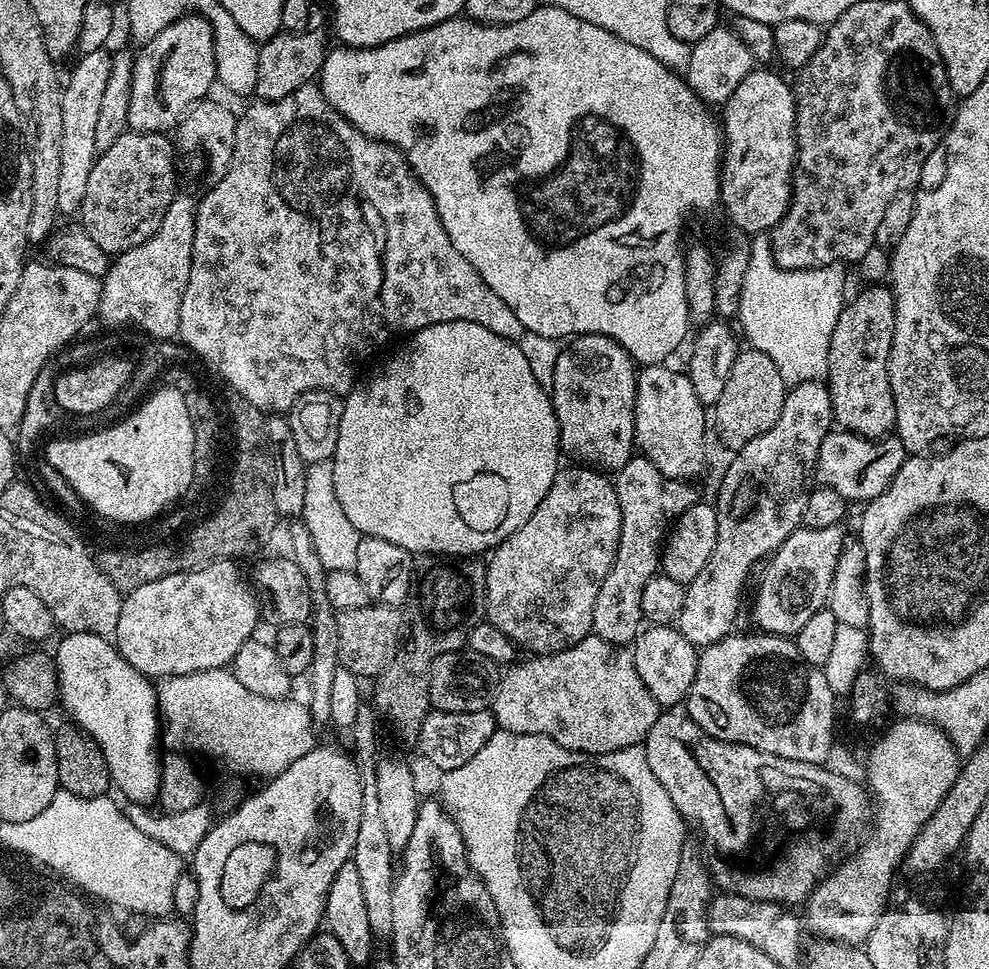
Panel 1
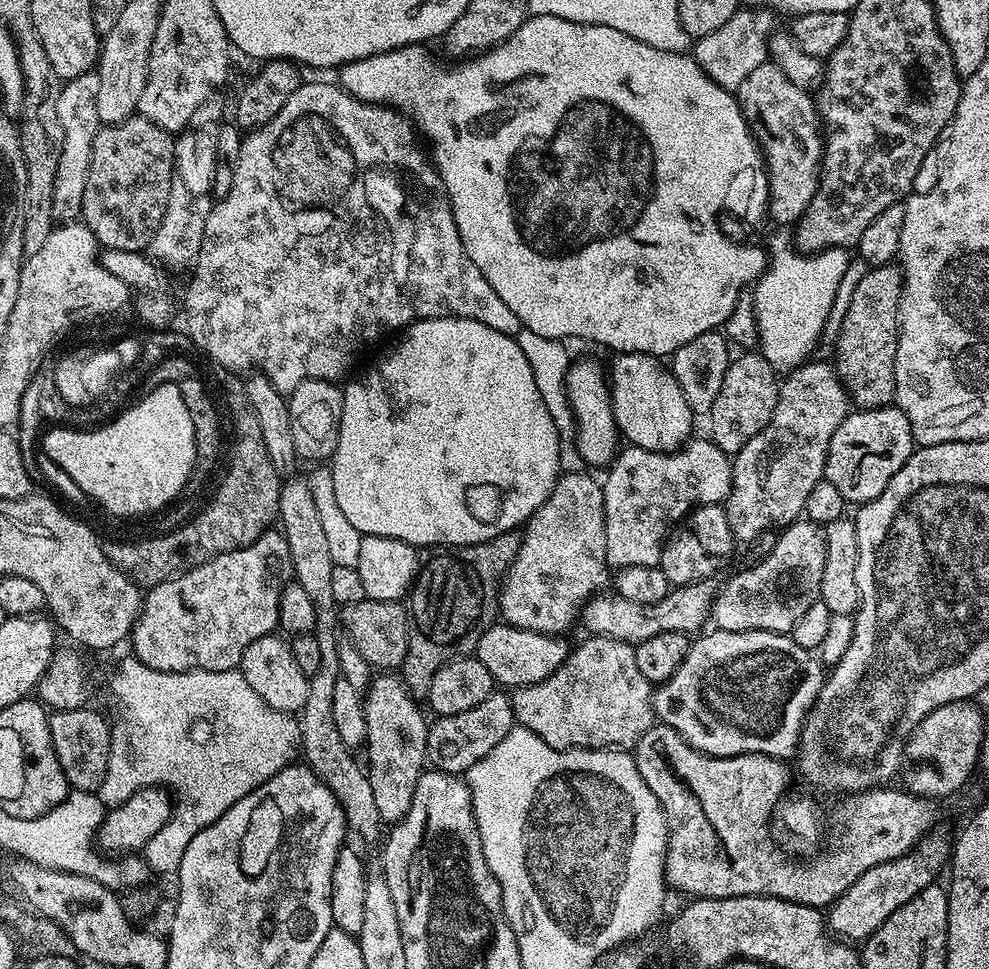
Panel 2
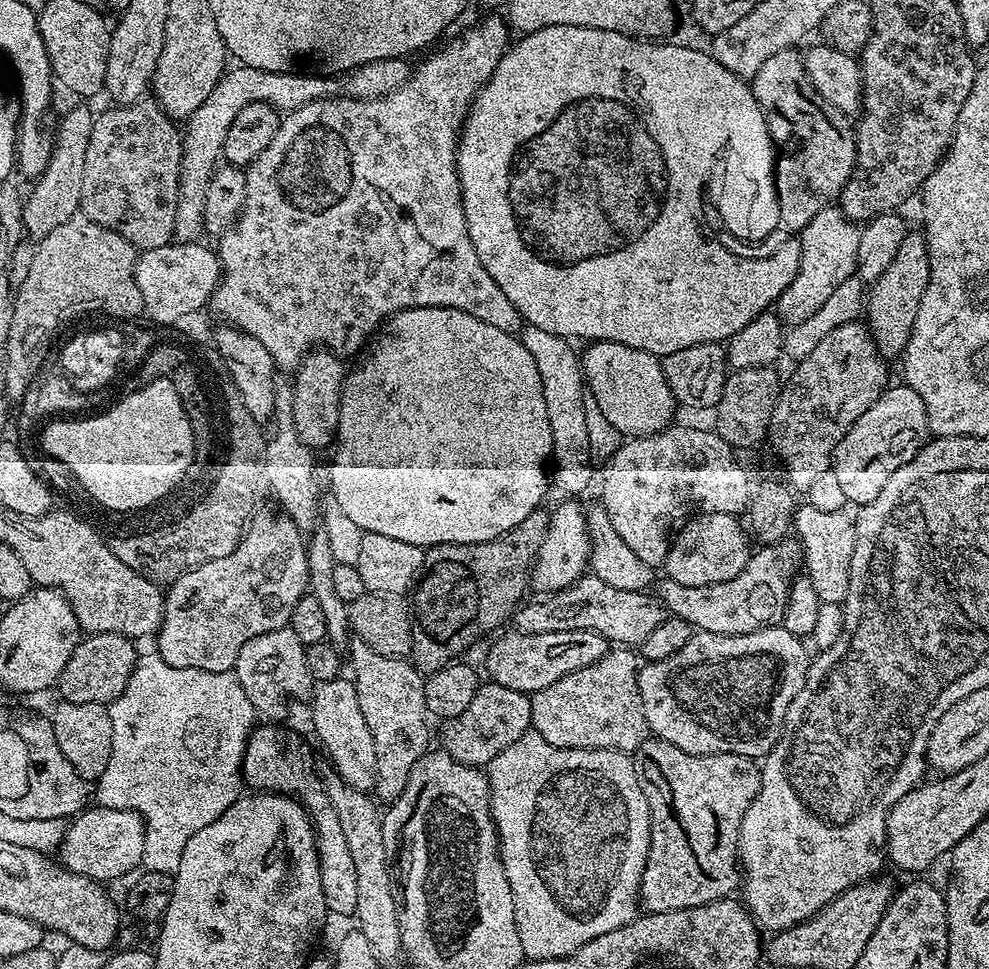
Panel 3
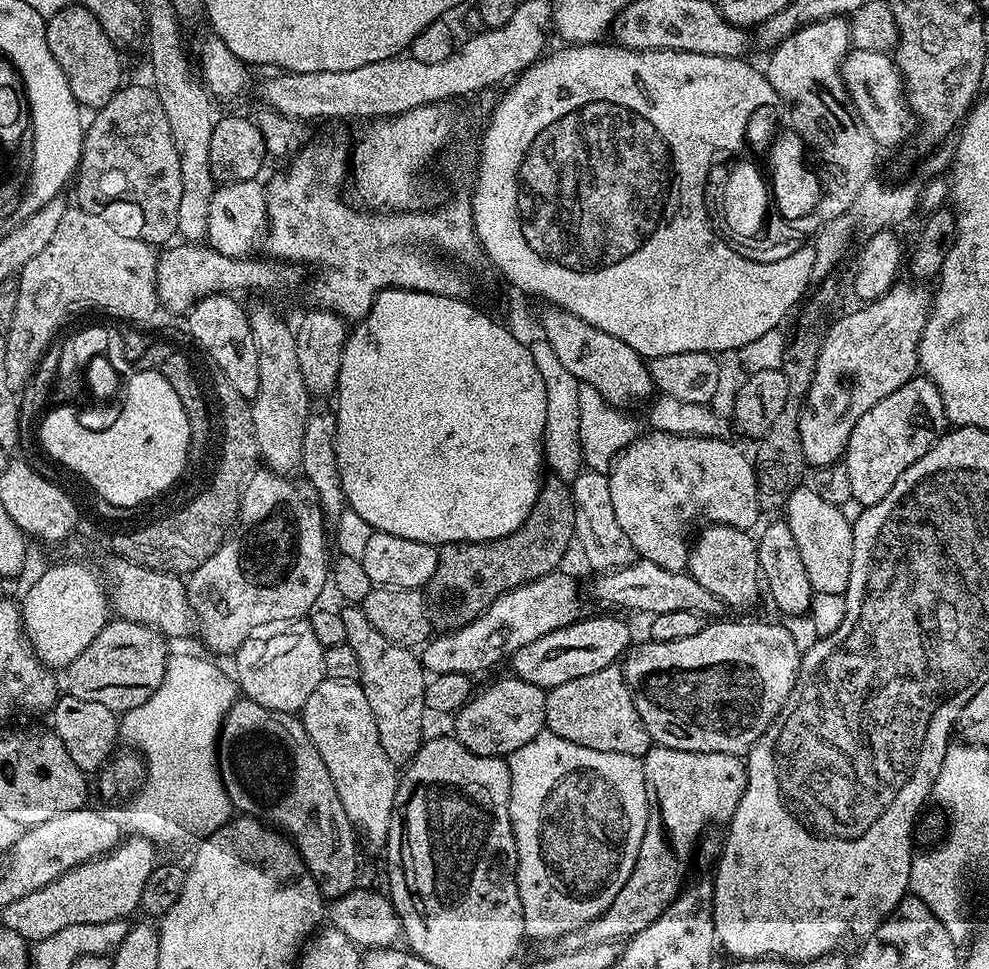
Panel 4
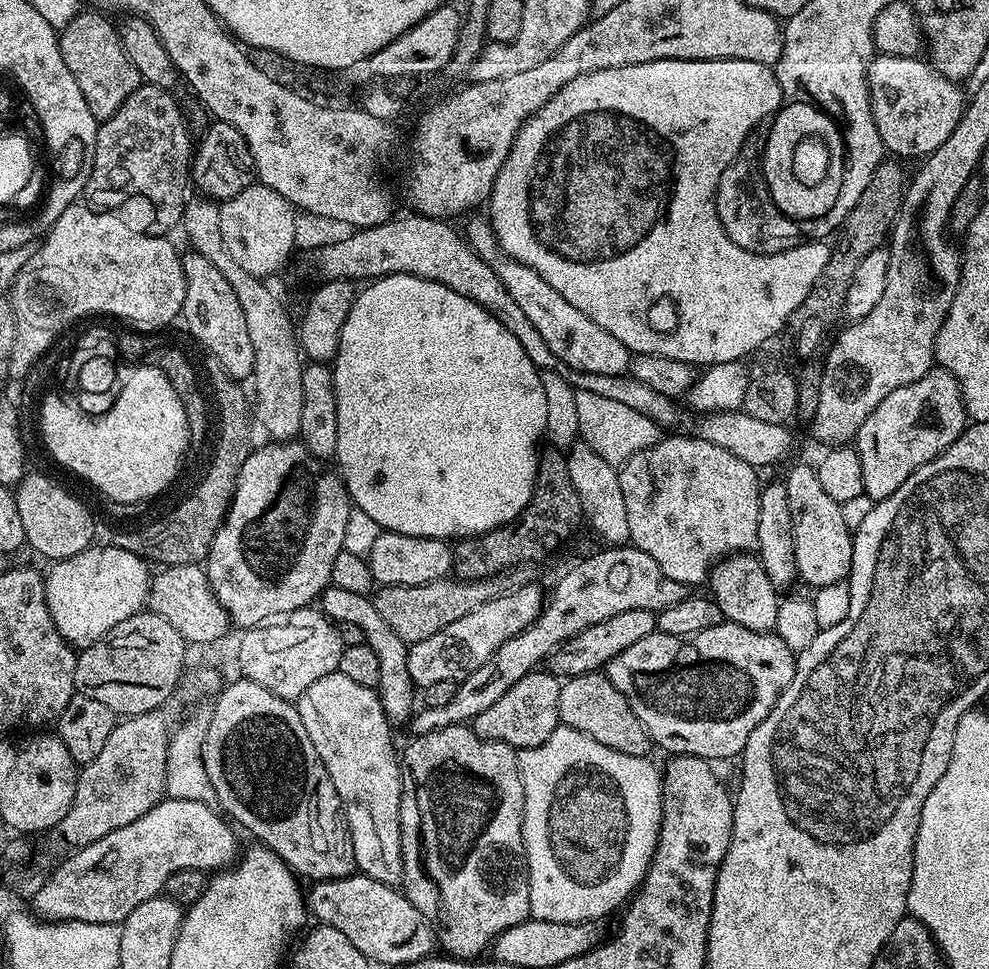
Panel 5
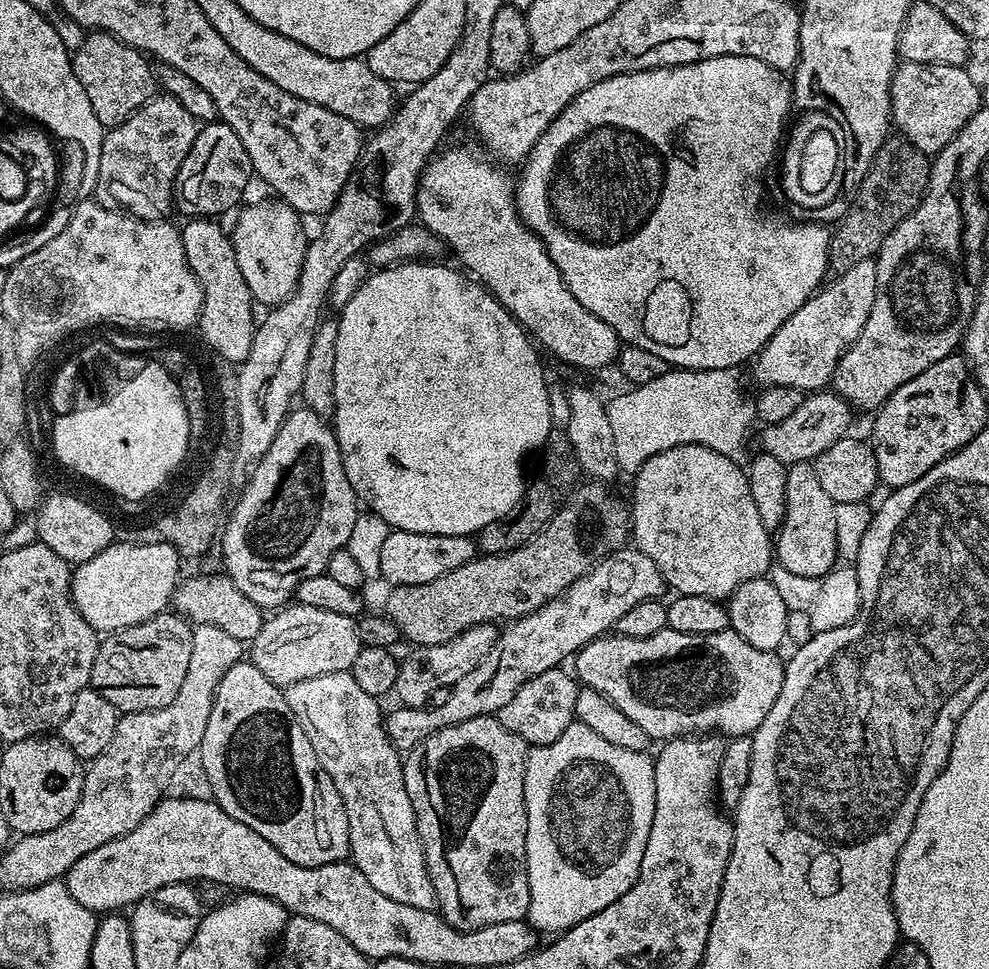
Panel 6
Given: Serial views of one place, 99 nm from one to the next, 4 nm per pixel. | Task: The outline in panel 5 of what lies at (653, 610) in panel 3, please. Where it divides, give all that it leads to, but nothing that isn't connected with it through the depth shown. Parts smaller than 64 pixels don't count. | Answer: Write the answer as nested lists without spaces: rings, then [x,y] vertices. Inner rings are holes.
[[[524,584],[505,596],[497,594],[482,602],[478,610],[470,610],[470,614],[450,622],[450,626],[442,626],[438,634],[430,634],[430,638],[422,638],[422,642],[408,645],[406,670],[410,670],[413,685],[423,690],[426,686],[434,686],[434,682],[459,682],[474,674],[474,670],[478,670],[478,666],[482,666],[482,662],[486,662],[486,658],[490,658],[502,642],[514,638],[514,634],[522,634],[526,626],[535,622],[545,603],[545,589],[540,589],[536,584]]]

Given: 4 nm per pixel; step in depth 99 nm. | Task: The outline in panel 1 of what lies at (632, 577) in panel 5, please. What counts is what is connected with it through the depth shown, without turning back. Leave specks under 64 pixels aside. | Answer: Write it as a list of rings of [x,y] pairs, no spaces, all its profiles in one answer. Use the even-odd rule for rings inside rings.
[[[841,525],[826,526],[825,528],[796,529],[778,545],[770,557],[769,566],[762,579],[756,587],[756,624],[761,633],[774,636],[795,637],[798,630],[804,625],[813,614],[826,607],[830,586],[834,582],[834,566],[838,566],[838,554],[842,554],[846,543],[844,537],[845,529]]]

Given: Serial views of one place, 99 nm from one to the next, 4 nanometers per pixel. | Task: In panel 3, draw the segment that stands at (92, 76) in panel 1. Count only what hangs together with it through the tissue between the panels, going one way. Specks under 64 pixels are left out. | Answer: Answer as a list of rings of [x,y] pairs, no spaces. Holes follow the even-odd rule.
[[[80,102],[77,108],[70,109],[61,118],[60,130],[54,134],[54,145],[46,170],[31,185],[32,193],[27,193],[24,201],[24,231],[29,237],[44,237],[80,212],[82,170],[86,170],[86,149],[94,119],[94,112],[84,104],[87,103]]]

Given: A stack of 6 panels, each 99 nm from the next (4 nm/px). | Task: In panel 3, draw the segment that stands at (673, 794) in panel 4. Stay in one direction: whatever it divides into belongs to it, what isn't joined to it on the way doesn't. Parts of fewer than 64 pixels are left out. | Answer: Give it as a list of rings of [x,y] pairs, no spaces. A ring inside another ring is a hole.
[[[649,738],[646,740],[646,752],[660,764],[664,770],[676,798],[676,808],[682,816],[682,826],[690,840],[664,840],[668,832],[650,830],[650,846],[646,866],[640,879],[638,904],[645,913],[673,912],[706,906],[715,900],[727,900],[732,892],[741,887],[742,865],[738,859],[740,846],[740,827],[742,818],[760,792],[760,770],[757,761],[751,756],[733,756],[731,752],[715,752],[712,756],[695,756],[686,750],[678,750],[665,740]]]

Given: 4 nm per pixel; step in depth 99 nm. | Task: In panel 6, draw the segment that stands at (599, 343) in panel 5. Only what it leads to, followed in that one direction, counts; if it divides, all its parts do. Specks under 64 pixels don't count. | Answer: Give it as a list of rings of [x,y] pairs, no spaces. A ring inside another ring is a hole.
[[[464,144],[457,148],[446,148],[429,159],[420,175],[420,189],[416,192],[419,223],[444,241],[450,252],[465,264],[463,267],[496,297],[502,307],[511,312],[512,317],[541,349],[549,348],[558,359],[565,360],[576,368],[604,368],[611,360],[613,363],[622,347],[620,337],[614,329],[606,326],[606,322],[602,322],[602,318],[590,314],[590,310],[586,310],[586,306],[582,306],[582,302],[578,302],[578,298],[570,294],[546,246],[524,225],[524,219],[516,209],[513,177],[511,180],[500,169],[503,167],[483,151],[475,152]]]

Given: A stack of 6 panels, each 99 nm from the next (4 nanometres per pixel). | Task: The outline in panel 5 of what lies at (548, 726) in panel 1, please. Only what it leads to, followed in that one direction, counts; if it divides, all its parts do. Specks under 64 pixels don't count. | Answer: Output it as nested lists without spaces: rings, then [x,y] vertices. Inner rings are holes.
[[[603,671],[567,677],[560,685],[558,708],[560,723],[570,726],[574,730],[582,730],[582,734],[590,734],[590,738],[594,738],[594,742],[602,742],[602,746],[610,746],[610,750],[618,750],[621,754],[634,754],[635,756],[648,756],[653,751],[652,735],[634,714],[634,710],[630,710],[630,702],[626,702],[626,698],[618,690],[618,686],[614,686],[614,682],[610,682],[610,678]]]

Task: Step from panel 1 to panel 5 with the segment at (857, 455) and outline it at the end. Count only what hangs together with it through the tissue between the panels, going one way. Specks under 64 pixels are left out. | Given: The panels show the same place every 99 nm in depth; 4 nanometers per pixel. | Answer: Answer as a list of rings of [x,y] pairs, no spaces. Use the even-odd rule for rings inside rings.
[[[934,366],[918,382],[898,386],[894,394],[886,394],[878,406],[862,422],[856,432],[854,447],[862,462],[864,494],[874,502],[890,498],[914,470],[926,466],[942,454],[968,427],[968,411],[964,408],[962,390],[954,378],[939,366]]]

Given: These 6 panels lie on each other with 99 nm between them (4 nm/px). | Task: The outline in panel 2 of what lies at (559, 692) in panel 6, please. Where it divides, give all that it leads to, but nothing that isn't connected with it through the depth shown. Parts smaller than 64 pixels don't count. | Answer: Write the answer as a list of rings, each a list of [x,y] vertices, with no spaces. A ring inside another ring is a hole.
[[[493,694],[486,702],[478,702],[472,710],[462,714],[439,716],[430,725],[427,736],[429,763],[437,770],[452,775],[467,773],[474,762],[486,758],[516,724],[511,695]]]

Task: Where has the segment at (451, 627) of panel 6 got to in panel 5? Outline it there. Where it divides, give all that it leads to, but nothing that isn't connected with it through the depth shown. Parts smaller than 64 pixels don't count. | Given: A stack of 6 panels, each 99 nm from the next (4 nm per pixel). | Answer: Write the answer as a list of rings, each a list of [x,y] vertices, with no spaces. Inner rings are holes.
[[[445,578],[426,582],[418,586],[384,586],[375,593],[374,599],[378,614],[386,621],[386,626],[398,634],[407,645],[422,642],[422,638],[430,638],[430,634],[438,634],[442,626],[450,626],[457,618],[470,614],[470,610],[478,610],[482,602],[497,595],[491,579],[462,580],[459,578]]]

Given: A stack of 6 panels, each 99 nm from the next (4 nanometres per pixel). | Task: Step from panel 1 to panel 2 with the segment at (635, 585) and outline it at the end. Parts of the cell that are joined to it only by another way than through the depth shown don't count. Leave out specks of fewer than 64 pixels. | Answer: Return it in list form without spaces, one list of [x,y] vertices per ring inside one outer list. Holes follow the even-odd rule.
[[[689,439],[683,448],[677,448],[674,452],[651,452],[645,448],[624,446],[616,453],[615,459],[608,464],[606,468],[608,477],[603,477],[602,487],[604,489],[604,517],[606,518],[606,554],[608,555],[608,563],[613,569],[619,570],[630,566],[657,567],[660,562],[660,551],[664,549],[665,539],[673,526],[679,524],[693,508],[698,508],[701,504],[723,504],[728,499],[732,489],[732,460],[729,453],[723,452],[717,444],[712,443],[711,439],[696,439]]]

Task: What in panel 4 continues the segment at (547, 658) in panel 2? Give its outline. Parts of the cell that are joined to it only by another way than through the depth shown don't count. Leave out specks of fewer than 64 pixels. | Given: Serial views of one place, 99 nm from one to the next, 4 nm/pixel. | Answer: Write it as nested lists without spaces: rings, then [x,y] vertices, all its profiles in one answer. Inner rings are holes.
[[[608,615],[612,616],[575,620],[570,626],[538,638],[538,642],[530,642],[530,646],[522,646],[522,650],[510,657],[511,675],[522,682],[534,682],[534,686],[547,690],[562,686],[562,682],[574,682],[574,678],[586,678],[597,670],[606,670],[606,666],[617,663],[633,643],[631,626],[619,620],[616,617],[619,615]]]

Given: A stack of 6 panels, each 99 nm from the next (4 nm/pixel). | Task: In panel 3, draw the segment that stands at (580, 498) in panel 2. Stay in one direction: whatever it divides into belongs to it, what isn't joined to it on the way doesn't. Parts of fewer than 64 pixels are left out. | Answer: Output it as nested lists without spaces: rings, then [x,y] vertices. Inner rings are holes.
[[[564,498],[560,501],[562,502],[556,509],[554,507],[551,509],[546,538],[532,564],[530,584],[533,589],[537,588],[537,593],[540,594],[557,592],[571,586],[575,580],[585,575],[592,559],[585,505],[580,505],[580,500],[576,498]]]

